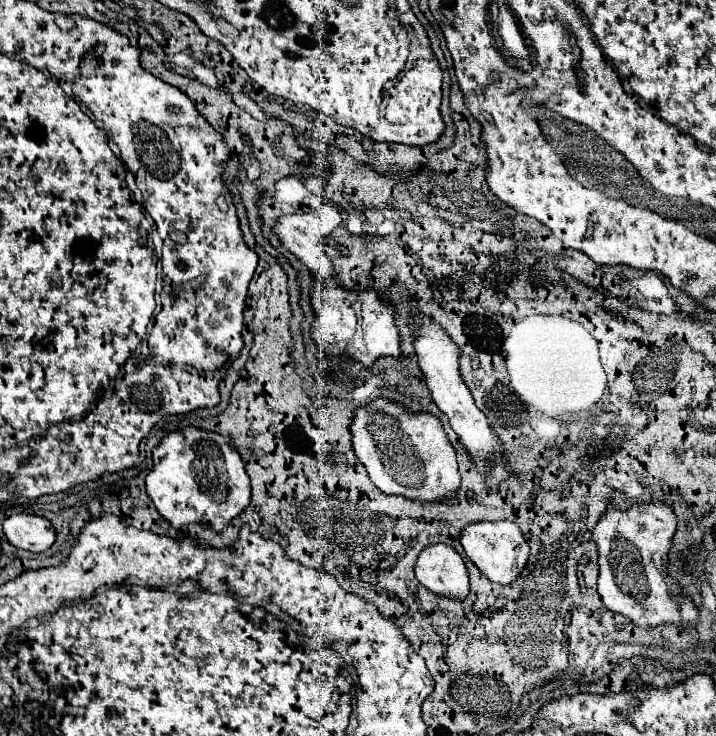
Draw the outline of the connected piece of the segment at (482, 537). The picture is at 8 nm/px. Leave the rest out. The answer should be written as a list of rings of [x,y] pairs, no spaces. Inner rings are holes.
[[[478,521],[478,523],[470,523],[466,525],[466,529],[462,529],[460,533],[460,543],[464,547],[464,553],[468,555],[468,559],[474,561],[474,565],[494,583],[500,585],[508,585],[512,581],[516,581],[518,573],[522,571],[530,547],[524,541],[524,535],[520,531],[520,527],[512,521]]]

